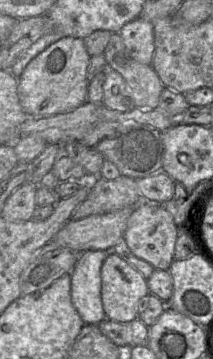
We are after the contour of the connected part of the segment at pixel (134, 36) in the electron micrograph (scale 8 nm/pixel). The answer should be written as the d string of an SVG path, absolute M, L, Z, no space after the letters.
M141 17L126 23L119 35L132 59L152 65L154 55L153 23Z

